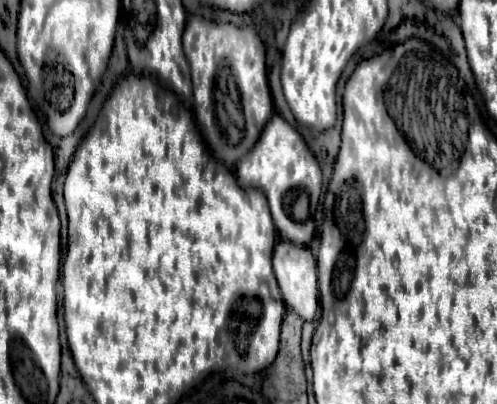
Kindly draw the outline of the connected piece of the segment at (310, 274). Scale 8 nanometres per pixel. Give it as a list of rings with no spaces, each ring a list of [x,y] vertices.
[[[280,240],[274,248],[274,274],[278,278],[278,286],[282,298],[288,308],[300,314],[302,320],[314,320],[318,310],[318,266],[314,254],[306,246],[296,246],[288,240]]]

